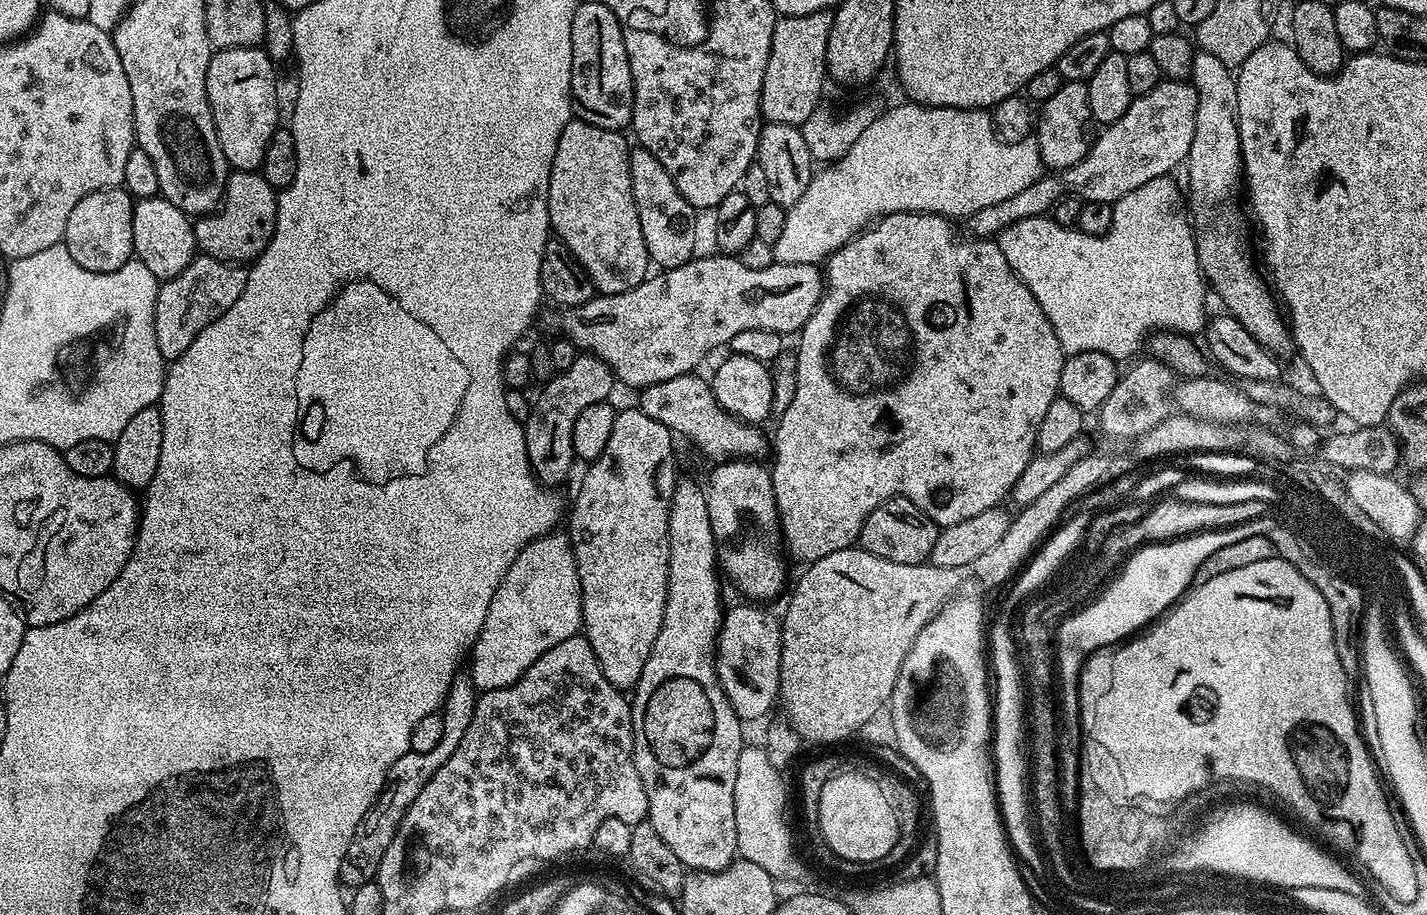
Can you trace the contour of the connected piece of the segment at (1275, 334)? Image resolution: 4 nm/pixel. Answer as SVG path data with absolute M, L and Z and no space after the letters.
M1197 51L1192 57L1190 83L1198 93L1198 118L1194 126L1194 142L1186 161L1188 188L1186 200L1192 203L1190 220L1198 229L1196 253L1204 279L1225 304L1227 315L1232 316L1262 347L1277 357L1284 358L1293 351L1292 333L1278 297L1270 287L1265 273L1258 267L1248 245L1248 228L1240 213L1236 195L1242 192L1244 159L1240 153L1238 114L1238 86L1233 69L1225 66L1214 54Z

